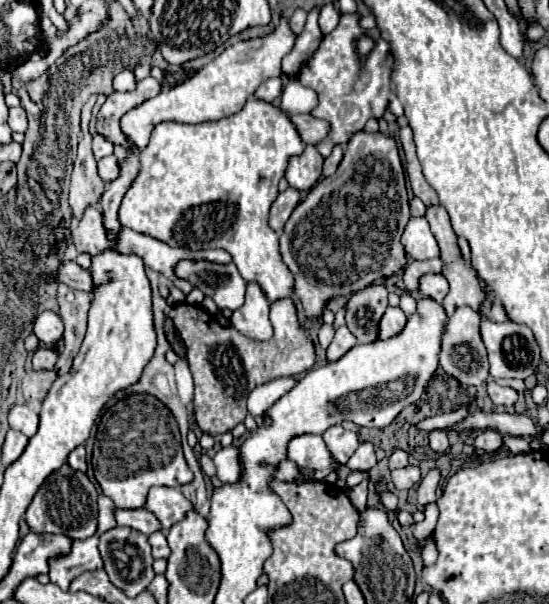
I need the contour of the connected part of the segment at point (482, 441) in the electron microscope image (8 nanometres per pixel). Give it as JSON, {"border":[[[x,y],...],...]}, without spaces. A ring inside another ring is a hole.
{"border":[[[484,430],[478,434],[474,446],[480,448],[480,450],[486,450],[486,452],[494,452],[498,450],[500,446],[504,444],[504,438],[500,432],[494,432],[494,430]]]}

